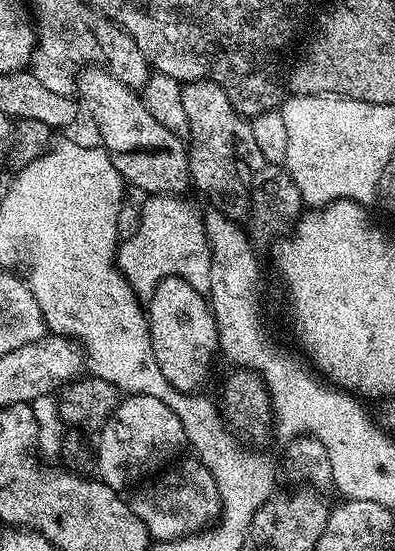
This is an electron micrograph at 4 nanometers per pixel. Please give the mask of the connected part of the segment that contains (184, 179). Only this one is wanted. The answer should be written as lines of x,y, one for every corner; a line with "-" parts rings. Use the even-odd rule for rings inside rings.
86,66
76,76
76,96
81,107
98,127
101,147
110,153
127,185
135,184
142,194
177,193
188,184
188,148
183,137
160,126
144,106
135,89
120,82
105,67

